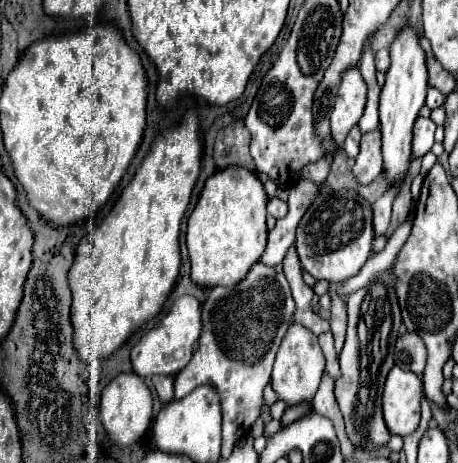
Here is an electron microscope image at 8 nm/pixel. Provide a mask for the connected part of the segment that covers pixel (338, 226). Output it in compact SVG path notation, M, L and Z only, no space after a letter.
M324 187L304 213L296 231L296 249L304 271L316 279L340 283L354 277L372 253L372 207L352 189L332 191Z

